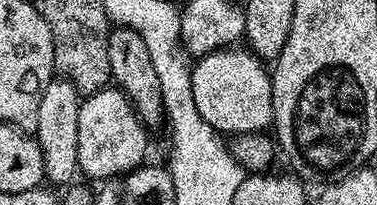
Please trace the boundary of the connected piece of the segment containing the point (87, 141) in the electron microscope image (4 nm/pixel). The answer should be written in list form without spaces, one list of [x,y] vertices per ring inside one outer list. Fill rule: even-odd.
[[[105,88],[87,95],[78,108],[79,173],[99,180],[114,180],[131,174],[145,165],[148,134],[149,129],[137,117],[130,100],[119,88]]]

